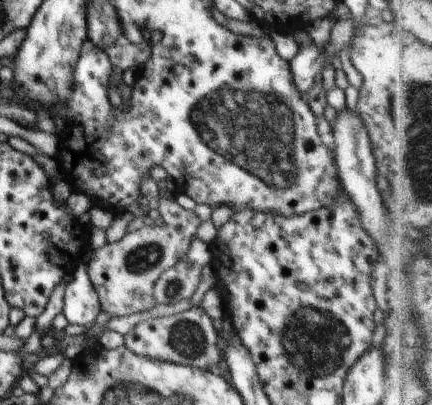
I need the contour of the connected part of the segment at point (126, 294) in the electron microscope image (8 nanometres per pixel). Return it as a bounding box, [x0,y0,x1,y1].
[86,179,201,317]

